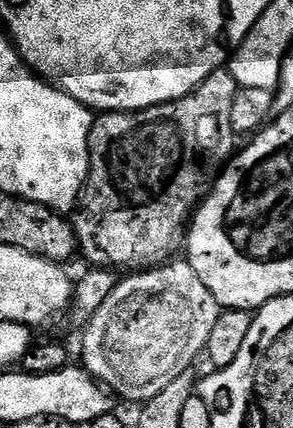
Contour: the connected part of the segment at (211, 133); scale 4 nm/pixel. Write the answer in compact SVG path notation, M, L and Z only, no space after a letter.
M224 68L217 69L215 72L210 75L204 83L199 86L197 89L194 89L193 92L189 93L186 97L180 97L178 101L168 101L167 103L163 103L162 105L156 105L155 107L147 107L146 109L138 109L136 113L101 113L100 116L94 120L93 126L91 127L91 131L89 132L89 177L85 180L85 188L82 189L80 198L72 210L71 213L71 224L73 227L73 234L77 237L77 243L79 246L79 253L80 256L85 256L87 260L90 262L88 263L90 266L96 267L98 269L107 269L110 271L122 271L121 269L129 269L125 271L148 271L151 269L157 268L159 265L164 265L176 258L178 256L177 253L180 251L182 252L183 246L186 244L187 241L187 226L190 224L191 221L191 214L196 210L199 201L198 198L193 197L177 197L180 193L185 193L190 189L193 193L201 193L204 194L206 190L210 188L211 182L214 180L215 174L218 172L219 164L217 165L217 160L220 159L224 153L232 154L234 152L233 149L233 140L235 140L235 134L233 128L231 127L231 99L235 99L235 95L238 91L238 83L237 81L231 76L229 72L227 72Z

